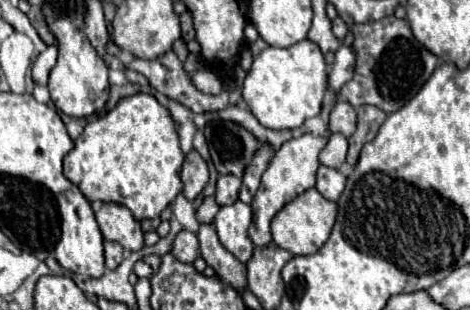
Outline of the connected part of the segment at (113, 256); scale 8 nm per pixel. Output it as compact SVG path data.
M105 241L105 265L107 269L115 269L125 259L125 249L115 241Z

